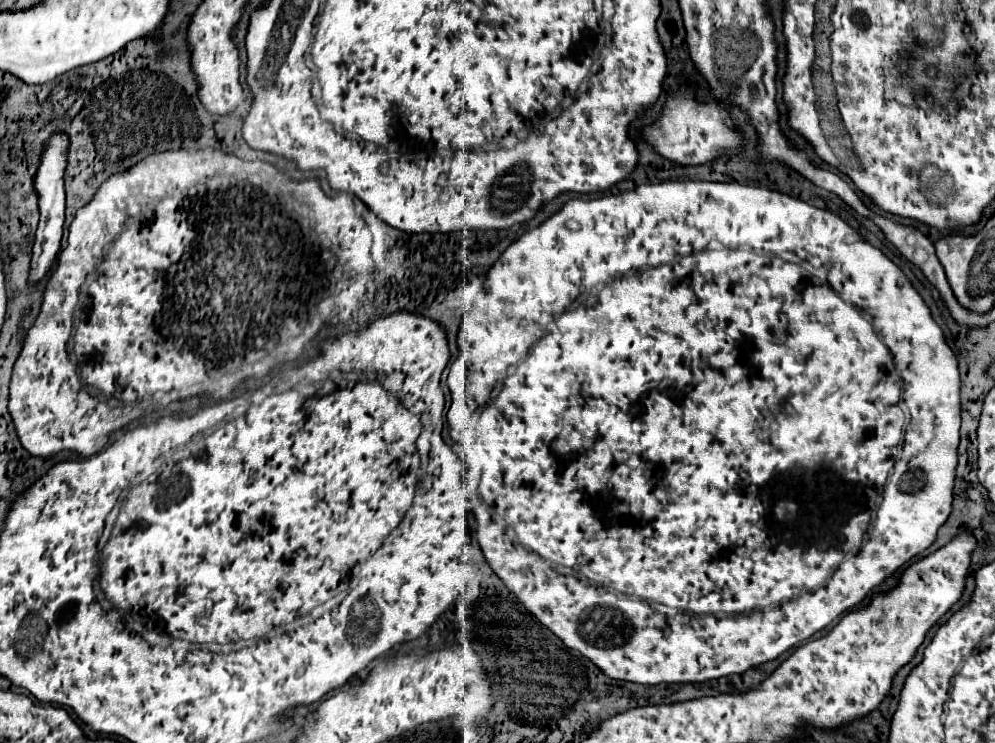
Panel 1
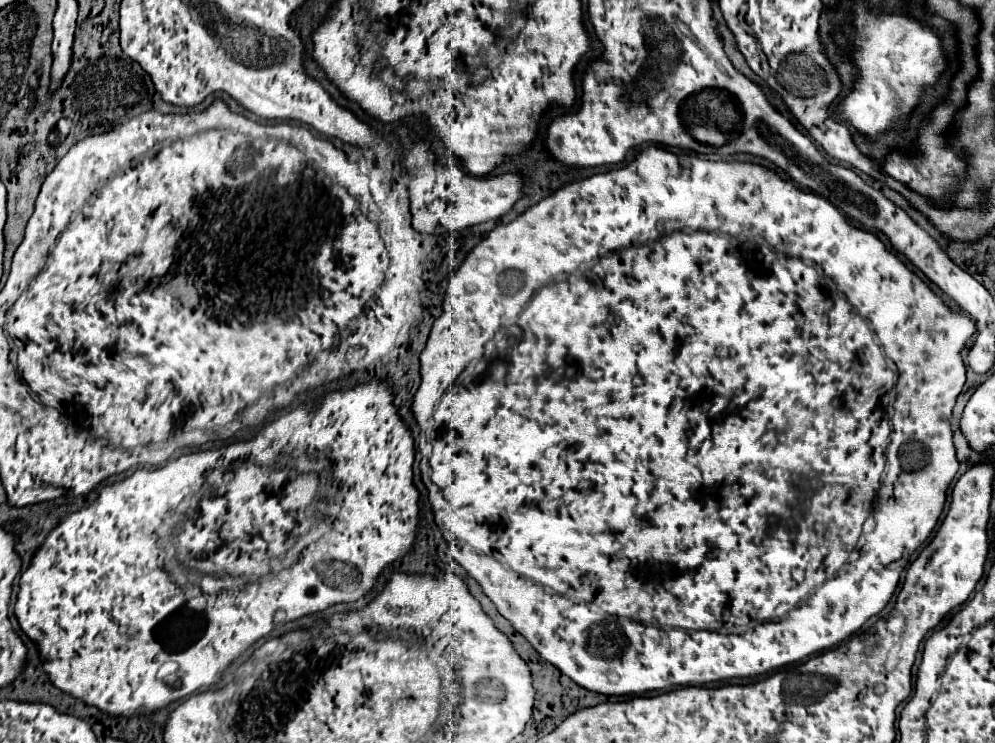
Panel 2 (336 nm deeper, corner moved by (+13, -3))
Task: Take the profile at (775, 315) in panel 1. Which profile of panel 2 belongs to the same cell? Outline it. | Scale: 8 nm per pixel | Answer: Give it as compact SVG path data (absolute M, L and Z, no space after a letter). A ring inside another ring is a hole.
M648 146L648 148L644 148L644 150L640 150L640 154L638 154L638 156L636 156L636 158L634 158L634 160L632 160L632 162L630 162L630 164L626 164L626 166L624 166L624 168L620 168L620 170L610 170L610 172L604 172L604 174L594 174L594 176L590 176L590 178L584 178L584 180L580 180L580 182L574 182L574 184L566 184L566 186L564 186L564 188L560 188L560 190L558 190L558 192L554 192L554 196L548 196L548 198L544 198L544 200L542 200L542 202L538 202L538 204L534 204L534 206L530 206L530 208L528 208L528 210L526 210L526 212L524 212L524 214L520 214L520 216L518 216L518 218L514 218L514 220L512 220L512 222L510 222L510 224L504 224L504 226L498 226L498 228L494 228L494 230L492 230L492 232L490 232L490 234L488 234L488 236L486 236L486 238L484 238L484 240L482 240L482 242L480 242L480 244L478 244L478 246L476 246L476 248L472 248L472 250L470 250L470 252L468 252L468 256L466 256L466 260L464 260L464 262L462 262L462 266L460 266L460 268L458 268L458 270L456 270L456 272L454 272L454 274L452 274L452 278L449 278L449 282L448 282L448 286L447 286L447 289L446 289L446 292L445 292L445 296L444 296L444 300L443 300L443 303L442 303L442 311L443 311L443 312L442 312L442 316L440 316L440 318L436 318L436 322L434 322L434 326L432 326L432 332L430 332L430 336L428 336L428 342L426 342L426 348L424 348L424 350L422 350L422 354L420 354L420 374L422 374L422 382L420 382L420 386L418 386L418 390L416 390L416 394L414 394L414 402L412 402L412 412L414 412L414 416L416 416L416 422L418 422L418 426L420 426L420 428L421 428L421 429L425 429L425 427L426 427L426 426L427 426L427 424L428 424L428 421L429 421L429 420L430 420L430 418L431 418L431 417L432 417L432 415L433 415L433 413L434 413L434 430L432 430L432 456L430 456L430 466L432 466L432 482L434 482L434 484L436 484L436 486L438 486L438 488L440 488L440 490L442 490L442 496L444 496L444 498L446 498L446 500L448 500L448 502L450 502L450 504L452 504L452 506L454 506L454 508L456 508L456 520L454 520L454 524L452 524L452 532L454 532L454 534L456 534L456 538L460 538L460 540L464 540L464 541L463 541L463 542L460 542L460 540L459 540L459 539L456 539L456 540L454 540L454 542L452 542L452 544L450 544L450 548L448 548L448 554L450 554L450 556L452 556L452 558L454 558L454 560L456 560L456 562L458 562L458 564L462 564L462 566L464 566L464 568L466 568L466 572L468 572L468 574L470 574L470 576L472 576L472 578L474 578L474 580L476 580L476 582L478 582L478 584L480 584L480 586L482 586L482 590L484 590L484 594L486 594L486 596L488 596L488 598L490 598L490 600L492 600L492 602L494 602L494 604L496 604L496 608L498 608L498 612L500 612L500 614L502 614L502 616L504 616L504 618L506 618L506 620L510 620L510 624L512 624L512 626L514 626L514 630L516 630L516 632L520 632L520 634L522 634L522 636L524 636L524 638L526 638L526 640L528 640L528 642L530 642L530 644L532 644L532 646L534 646L534 650L536 650L536 652L538 652L538 654L540 654L540 656L542 656L542 658L544 658L544 660L548 660L548 662L550 662L550 664L554 664L554 666L556 666L556 668L558 668L558 670L560 670L560 672L562 672L562 674L566 674L566 676L568 676L568 678L572 678L572 680L574 680L574 682L576 682L576 684L578 684L578 686L582 686L582 688L586 688L586 690L592 690L592 692L598 692L598 694L606 694L606 696L628 696L628 694L630 694L630 696L640 696L640 694L646 694L646 692L652 692L652 690L670 690L670 689L672 689L672 688L675 688L675 687L677 687L677 688L679 688L679 687L684 687L684 686L704 686L704 684L712 684L712 682L722 682L722 680L732 680L732 678L756 678L756 676L762 676L762 674L768 674L768 672L772 672L772 670L778 670L778 668L782 668L782 666L788 666L788 664L794 664L794 662L800 662L800 660L806 660L806 658L810 658L810 656L812 656L812 654L814 654L814 656L816 656L816 654L820 654L820 650L826 650L826 648L832 648L832 646L836 646L836 644L840 644L840 642L842 642L842 640L844 640L844 638L848 638L848 636L850 636L850 634L852 634L852 632L856 632L856 630L858 630L858 628L860 628L860 626L862 626L862 624L864 624L864 622L866 622L866 620L868 620L868 618L872 618L872 616L874 616L874 614L878 614L878 612L880 612L880 610L882 610L882 608L884 608L884 606L886 606L886 604L888 604L888 600L890 600L890 598L892 598L892 594L894 594L894 590L896 590L896 586L898 586L898 580L900 580L900 572L902 572L902 570L904 570L904 566L906 566L906 564L892 564L892 562L896 562L896 560L900 560L900 558L906 558L906 556L910 556L910 554L912 554L912 552L914 552L914 550L916 550L916 548L918 548L918 546L922 546L922 544L924 544L924 540L926 540L926 538L928 538L928 536L930 536L930 532L932 532L932 530L934 530L934 526L936 526L936 522L938 522L938 518L940 518L940 514L942 514L942 508L944 508L944 502L946 502L946 490L948 490L948 486L950 486L950 482L952 482L952 478L954 478L954 474L956 474L956 472L958 472L958 460L956 460L956 450L954 450L954 442L952 442L952 426L950 426L950 416L952 416L952 408L954 408L954 404L956 404L956 398L958 398L958 394L960 394L960 392L962 392L962 386L964 386L964 380L966 380L966 368L964 368L964 362L962 362L962 350L964 350L964 348L966 348L966 342L968 342L968 340L970 340L970 336L972 336L972 334L974 334L974 330L976 330L976 324L974 324L974 320L970 320L970 318L968 318L968 316L966 316L966 314L962 314L962 312L956 312L956 310L954 310L954 308L950 308L950 306L948 306L948 304L946 304L946 302L944 302L944 300L942 300L942 298L940 298L940 296L938 296L938 294L936 294L936 292L934 292L934 290L932 290L932 288L930 288L930 286L928 286L928 284L926 284L926 282L924 282L924 280L922 280L922 278L920 278L920 276L918 276L918 274L914 274L914 272L912 272L912 270L910 270L910 268L908 268L908 266L906 266L906 264L904 264L904 262L900 262L900 260L898 260L898 258L896 258L896 256L894 256L894 254L890 254L890 252L888 252L888 250L886 250L886 246L884 246L884 242L882 242L882 240L880 240L880 238L878 238L878 236L876 236L876 234L872 234L872 232L868 232L868 230L860 230L860 228L858 228L858 226L854 226L854 224L852 224L852 222L850 222L850 220L848 220L848 218L846 218L846 216L844 216L844 214L842 214L842 212L840 212L840 210L838 210L838 208L836 208L836 206L832 206L832 204L830 204L830 202L828 202L828 200L824 200L824 198L822 198L822 196L818 196L818 194L814 194L814 192L810 192L810 190L806 190L806 188L800 188L800 186L796 186L796 184L794 184L794 182L792 182L792 180L790 180L790 178L784 178L784 176L780 176L780 174L776 174L776 172L774 172L774 170L770 170L770 168L766 168L766 166L760 166L760 164L754 164L754 162L740 162L740 160L722 160L722 162L714 162L714 160L708 160L708 158L702 158L702 156L698 156L698 154L674 154L674 152L670 152L670 150L664 150L664 148L658 148L658 146ZM746 200L758 200L758 204L762 204L762 212L746 212ZM676 224L678 224L678 228L677 228L677 227L676 227ZM659 225L662 225L662 226L666 226L666 232L662 232L662 233L660 233L660 232L659 232L659 231L658 231L658 229L657 229L657 227L658 227L658 226L659 226ZM740 228L742 228L742 232L744 232L744 234L748 234L748 236L750 236L750 234L758 234L758 236L762 236L762 238L764 238L764 240L766 240L766 242L768 242L768 244L770 244L770 246L772 246L772 248L770 248L770 246L756 246L756 244L752 244L752 242L748 242L748 240L744 240L744 238L742 238L742 240L738 240L738 238L734 238L734 236L740 236ZM674 230L676 230L676 232L674 232ZM684 230L688 230L688 232L684 232ZM704 230L706 230L706 232L704 232ZM716 232L722 232L722 234L716 234ZM726 234L730 234L730 236L726 236ZM646 240L654 240L654 242L646 242ZM637 244L638 244L638 246L636 246L636 245L637 245ZM614 250L618 250L618 252L614 252ZM774 250L776 250L776 252L774 252ZM780 252L782 252L782 254L780 254ZM784 254L786 254L786 256L784 256ZM790 256L794 256L794 258L790 258ZM798 258L800 258L800 260L798 260ZM818 264L820 264L820 267L819 267L819 266L818 266ZM820 268L822 268L822 270L820 270ZM830 278L832 278L832 280L834 280L834 282L832 282L832 280L830 280ZM548 282L550 282L550 284L548 284ZM542 286L544 286L544 288L542 288ZM538 288L540 288L540 290L538 290ZM838 288L840 288L840 290L842 290L842 292L844 292L844 296L842 296L842 292L838 292ZM534 292L536 292L536 294L534 294ZM532 294L534 294L534 296L532 296ZM530 298L532 298L532 300L530 300ZM846 298L848 298L848 300L850 300L850 302L848 302L848 300L846 300ZM526 304L528 304L528 306L526 306ZM630 304L632 304L632 306L630 306ZM852 304L854 304L854 306L852 306ZM854 308L856 308L856 312L854 312ZM518 312L522 312L522 314L520 314L520 316L518 316ZM858 314L860 314L860 316L858 316ZM862 318L864 318L864 320L862 320ZM866 320L868 320L868 322L870 322L870 324L868 324L868 322L866 322ZM870 326L872 326L872 328L870 328ZM872 330L874 330L874 332L872 332ZM874 334L876 334L876 338L878 338L878 342L880 342L880 346L882 346L882 348L884 348L884 350L882 350L882 348L878 348L878 342L876 342L876 340L874 340ZM884 352L886 352L886 354L884 354ZM495 355L496 355L496 356L495 356ZM488 356L489 356L489 358L490 358L490 357L492 357L492 356L494 356L494 358L492 358L492 360L490 360L490 364L488 364L488 368L486 368L486 370L484 370L484 372L480 372L480 374L478 374L478 376L462 376L462 378L460 378L460 380L464 380L464 382L460 382L460 384L456 384L456 394L454 394L454 388L452 388L452 386L450 386L450 384L452 384L452 382L454 382L454 380L458 380L458 376L460 376L460 374L462 374L462 370L464 370L464 368L466 368L466 366L468 366L468 362L472 362L472 361L474 361L474 360L476 360L476 358L480 358L480 357L481 357L481 358L484 358L484 357L485 357L485 358L487 358L487 357L488 357ZM886 356L888 356L888 358L890 358L890 360L892 360L892 361L888 361L888 358L886 358ZM895 364L896 364L896 365L895 365ZM448 386L450 386L450 388L448 388ZM446 388L448 388L448 392L446 392ZM546 388L548 388L548 390L546 390ZM538 390L540 390L540 392L538 392ZM890 390L892 390L892 396L888 396L888 392L890 392ZM442 392L446 392L446 394L444 394L444 396L442 396ZM894 392L896 392L896 402L894 402ZM886 396L888 396L888 398L886 398ZM440 398L442 398L442 400L440 400ZM834 398L842 398L842 400L844 400L844 406L842 406L842 408L840 408L840 410L836 410L836 414L838 414L838 416L840 416L840 418L838 418L838 422L836 422L836 416L832 416L832 418L828 418L828 414L824 414L824 412L822 412L822 410L826 410L826 408L828 408L828 404L832 404L832 400L834 400ZM438 400L440 400L440 404L438 404ZM437 404L438 404L438 408L436 408L436 410L435 410L435 407L436 407L436 405L437 405ZM892 404L894 404L894 408L892 408ZM892 414L894 414L894 420L892 420ZM552 418L554 418L554 420L552 420ZM891 420L892 420L892 421L891 421ZM892 424L894 424L894 432L893 432L893 427L892 427ZM830 430L834 430L834 438L832 438L832 434L830 434ZM892 433L894 433L894 436L892 436L892 440L891 440L891 434L892 434ZM889 445L890 445L890 446L889 446ZM886 452L888 452L888 460L887 460L887 455L886 455ZM542 462L544 462L544 464L542 464ZM520 518L522 518L522 520L520 520ZM867 520L868 520L868 521L867 521ZM869 520L870 520L870 521L869 521ZM770 532L772 532L772 538L770 538ZM514 540L516 540L516 542L514 542ZM466 542L468 542L468 544L472 544L472 548L470 548L470 546L468 546L468 544L466 544ZM782 546L784 546L784 548L782 548ZM474 550L476 550L476 552L474 552ZM480 552L482 552L482 554L484 554L484 556L482 556L482 554L480 554ZM508 552L512 552L512 554L508 554ZM850 552L860 552L860 558L858 558L858 560L854 560L854 562L848 562L848 564L846 564L846 566L844 566L844 568L842 568L842 564L844 564L844 562L846 562L846 560L848 560L848 556L850 556ZM620 554L622 554L622 556L620 556ZM618 556L620 556L620 558L618 558ZM472 566L474 566L474 568L472 568ZM498 566L506 566L506 570L512 570L512 572L506 572L506 570L504 570L504 572L498 572L498 570L500 570L500 568L498 568ZM840 568L842 568L842 570L840 570ZM552 570L556 570L556 572L552 572ZM838 570L840 570L840 574L838 574L838 576L834 576L834 574L836 574L836 572L838 572ZM824 582L826 582L826 584L824 584ZM564 594L566 594L566 596L564 596ZM574 602L580 602L580 604L574 604ZM586 604L588 604L588 606L586 606ZM590 604L592 604L592 606L590 606ZM596 606L598 606L598 608L596 608ZM796 606L798 606L798 608L796 608ZM790 610L794 610L794 612L790 612ZM788 612L790 612L790 616L786 616L786 614L788 614ZM622 616L626 616L626 618L630 618L630 620L626 620L626 618L622 618ZM784 616L786 616L786 618L784 618ZM780 618L782 618L782 620L780 620ZM770 620L776 620L776 622L770 622ZM746 626L750 626L750 628L746 628ZM744 628L746 628L746 632L744 632L744 634L738 634L738 632L742 632L742 630L744 630ZM690 630L708 630L708 632L690 632ZM770 644L774 644L774 648L770 648ZM670 656L672 656L672 660L668 660L668 658L670 658ZM674 658L676 658L676 660L674 660Z

